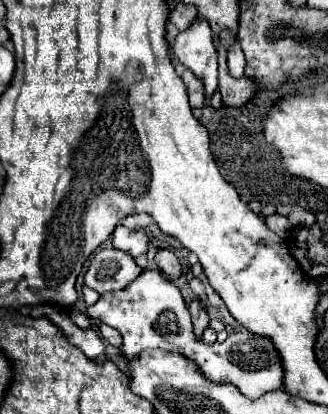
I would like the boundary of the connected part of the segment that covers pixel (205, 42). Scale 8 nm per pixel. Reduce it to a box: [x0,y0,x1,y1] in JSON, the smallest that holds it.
[172,17,218,99]

